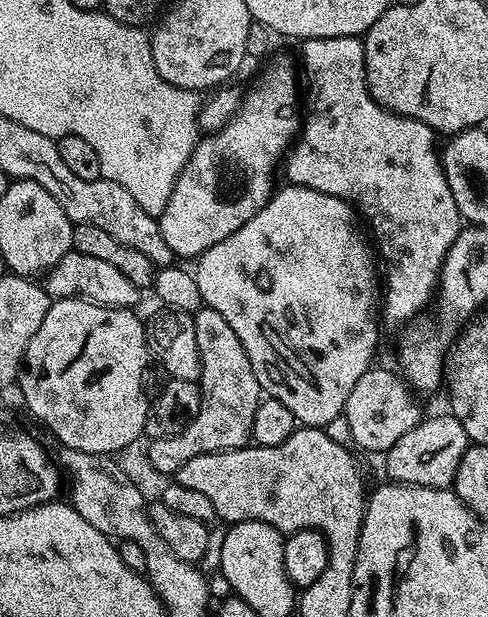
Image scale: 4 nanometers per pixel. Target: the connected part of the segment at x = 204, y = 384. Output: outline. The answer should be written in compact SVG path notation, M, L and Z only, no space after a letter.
M202 307L193 314L195 340L199 342L201 356L201 406L199 415L179 435L171 439L149 441L149 465L157 473L175 475L187 459L195 455L222 453L232 449L243 449L250 444L255 423L255 411L263 400L263 390L255 371L251 371L251 359L239 343L239 335L227 324L219 311Z

